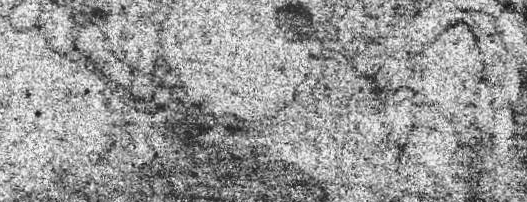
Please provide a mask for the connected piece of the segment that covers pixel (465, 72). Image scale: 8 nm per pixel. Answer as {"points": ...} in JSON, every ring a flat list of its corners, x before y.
{"points":[[457,21,449,25,425,53,409,59,385,59,383,67,379,67,375,75,375,83,379,91,387,93,407,87,413,93,423,95,425,101,433,105,441,117,453,119,457,111,463,111,471,105,477,81,481,77,483,77,483,65,475,51,475,37,467,25]]}

